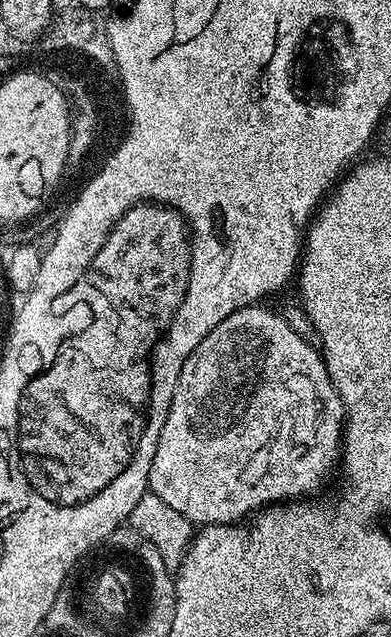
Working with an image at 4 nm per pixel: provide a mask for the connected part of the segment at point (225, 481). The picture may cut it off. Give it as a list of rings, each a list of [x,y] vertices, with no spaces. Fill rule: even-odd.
[[[255,304],[245,306],[228,320],[220,320],[200,344],[184,360],[184,368],[180,368],[180,380],[176,384],[176,392],[172,392],[172,404],[168,408],[168,416],[164,420],[164,428],[160,428],[160,436],[156,444],[156,456],[152,456],[150,465],[149,493],[160,496],[164,504],[176,508],[180,516],[184,516],[195,527],[203,526],[229,526],[232,522],[241,522],[263,510],[266,506],[281,504],[291,500],[306,500],[326,482],[330,473],[335,473],[340,462],[342,449],[342,431],[344,429],[344,411],[338,389],[332,384],[328,376],[326,361],[322,359],[319,347],[313,341],[309,342],[302,334],[297,334],[284,319],[270,310],[265,310],[265,305]]]

